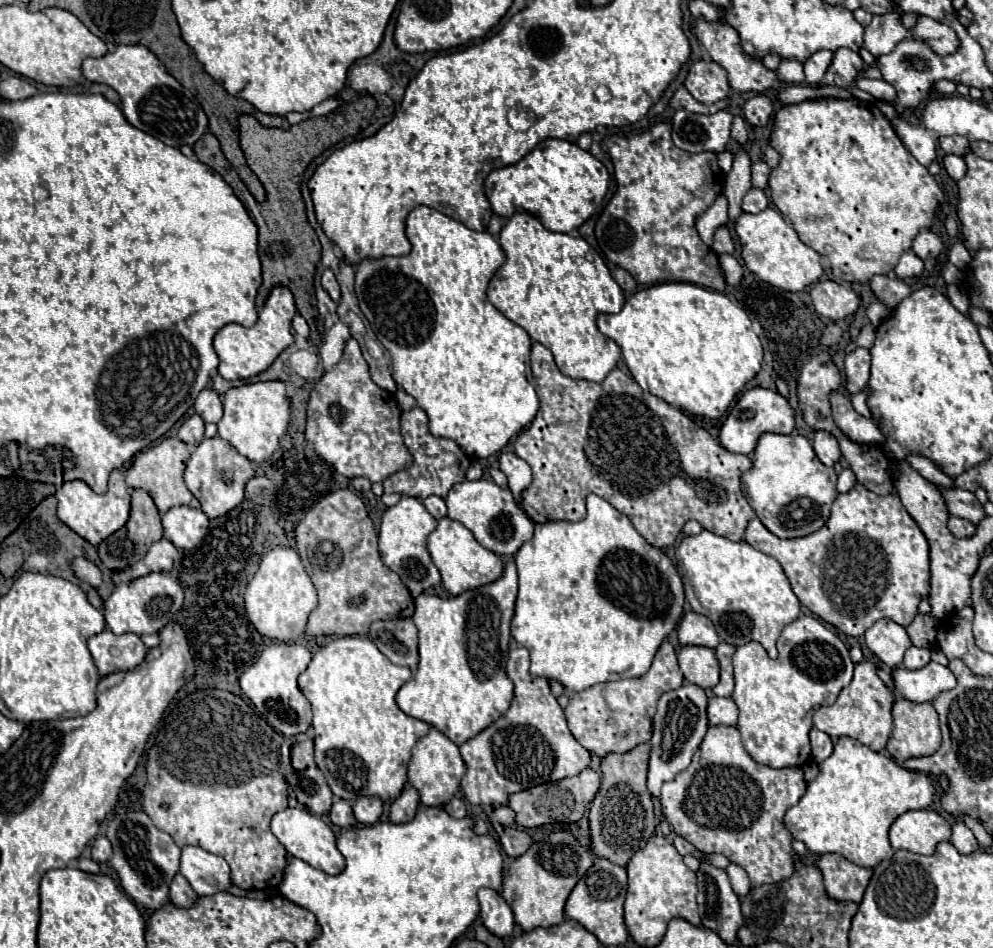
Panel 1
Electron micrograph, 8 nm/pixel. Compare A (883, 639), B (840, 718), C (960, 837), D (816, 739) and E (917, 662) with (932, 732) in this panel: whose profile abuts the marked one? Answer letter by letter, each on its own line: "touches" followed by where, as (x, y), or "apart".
A: apart
B: touches (892, 726)
C: apart
D: apart
E: apart

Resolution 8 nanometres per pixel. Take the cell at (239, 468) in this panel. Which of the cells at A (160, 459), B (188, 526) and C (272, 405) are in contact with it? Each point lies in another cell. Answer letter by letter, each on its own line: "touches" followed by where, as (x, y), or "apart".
A: touches (183, 474)
B: touches (205, 513)
C: touches (237, 449)

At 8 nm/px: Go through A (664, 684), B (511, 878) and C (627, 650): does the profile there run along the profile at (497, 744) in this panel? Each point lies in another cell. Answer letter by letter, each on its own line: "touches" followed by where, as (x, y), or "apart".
A: touches (573, 735)
B: apart
C: touches (530, 663)

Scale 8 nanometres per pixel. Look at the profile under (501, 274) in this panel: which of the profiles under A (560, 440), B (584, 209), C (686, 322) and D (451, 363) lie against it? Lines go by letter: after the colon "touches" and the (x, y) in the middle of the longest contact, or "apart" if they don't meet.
A: touches (565, 373)
B: touches (541, 222)
C: touches (608, 335)
D: touches (493, 304)

